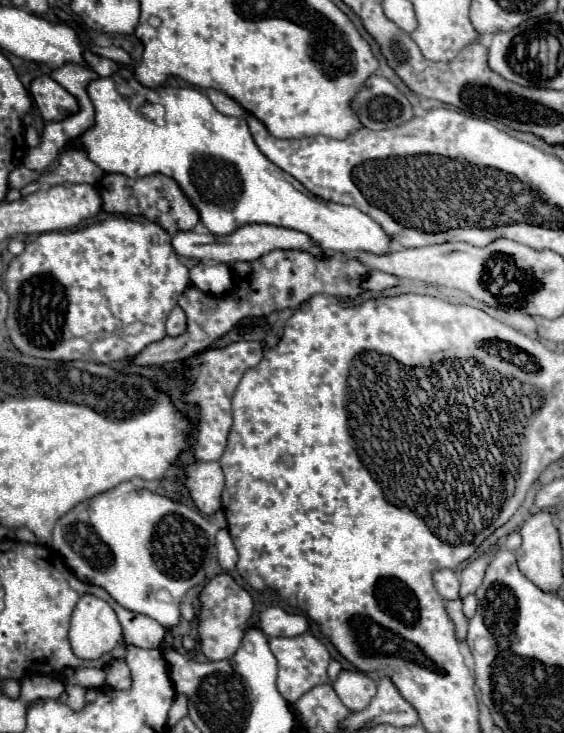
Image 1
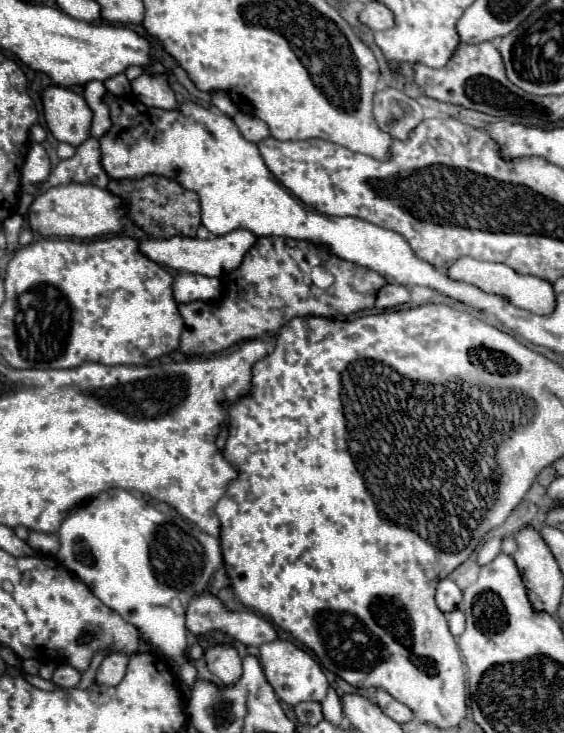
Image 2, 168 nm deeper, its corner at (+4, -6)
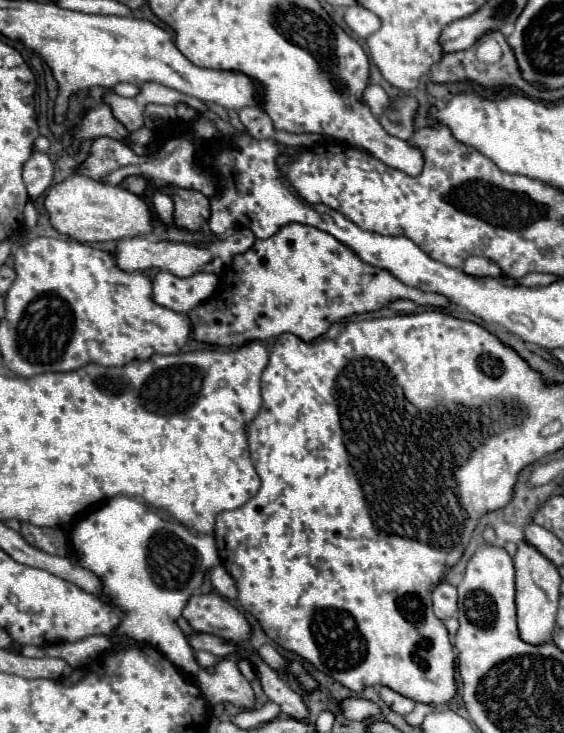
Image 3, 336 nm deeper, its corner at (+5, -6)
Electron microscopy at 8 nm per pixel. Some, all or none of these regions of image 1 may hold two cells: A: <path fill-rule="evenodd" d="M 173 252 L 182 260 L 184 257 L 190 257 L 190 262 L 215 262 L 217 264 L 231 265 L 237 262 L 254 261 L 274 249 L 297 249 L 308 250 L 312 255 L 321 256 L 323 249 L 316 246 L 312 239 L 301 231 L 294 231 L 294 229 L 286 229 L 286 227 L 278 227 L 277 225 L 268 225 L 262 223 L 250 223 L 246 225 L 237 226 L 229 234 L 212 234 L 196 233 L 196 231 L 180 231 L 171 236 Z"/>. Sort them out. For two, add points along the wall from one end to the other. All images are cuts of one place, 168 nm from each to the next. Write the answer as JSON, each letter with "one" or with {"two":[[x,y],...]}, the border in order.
{"A":"one"}

